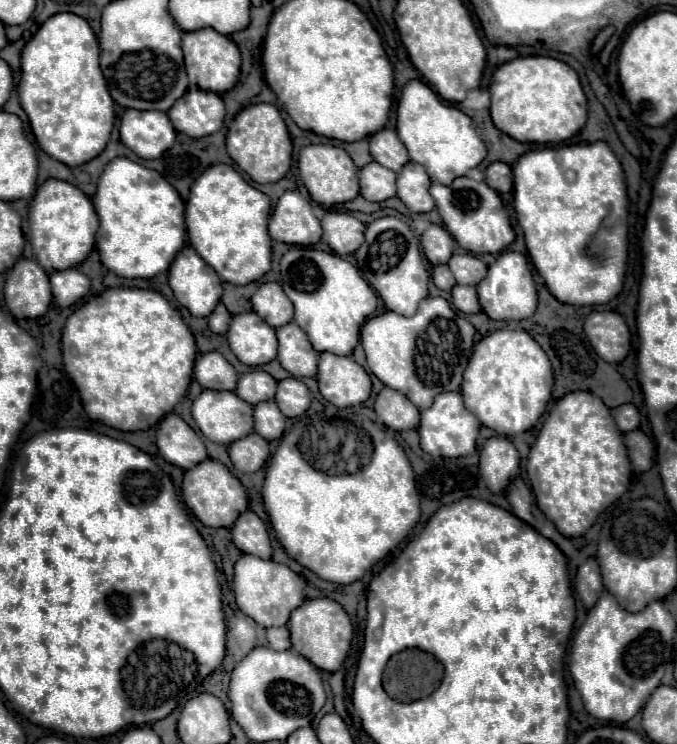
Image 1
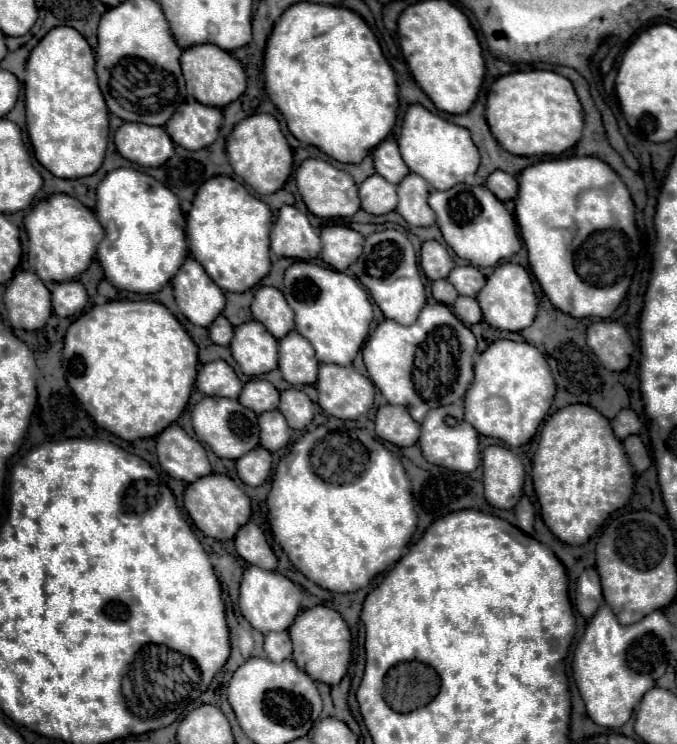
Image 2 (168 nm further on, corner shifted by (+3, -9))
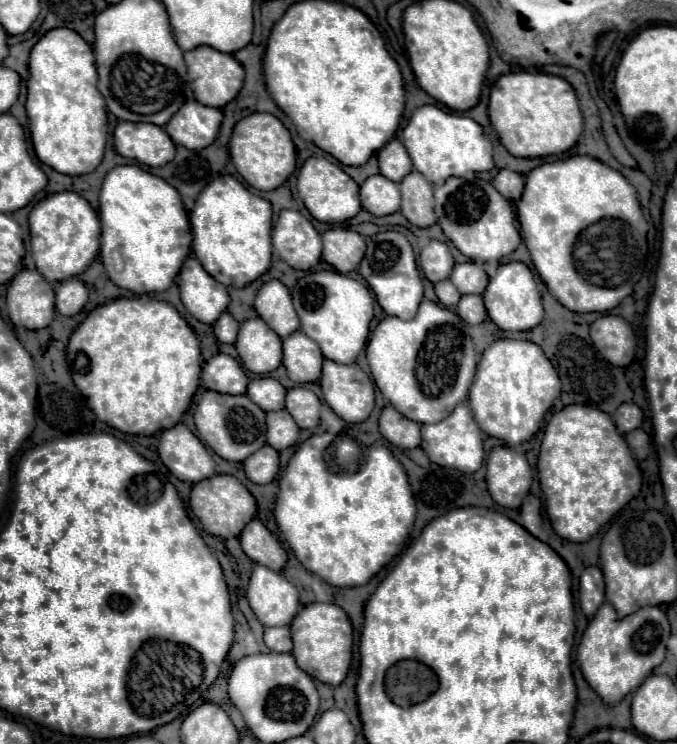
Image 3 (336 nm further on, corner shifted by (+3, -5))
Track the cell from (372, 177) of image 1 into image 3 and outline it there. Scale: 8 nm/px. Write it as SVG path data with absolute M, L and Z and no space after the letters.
M372 175L360 185L360 201L376 217L392 215L400 209L400 187L384 175Z

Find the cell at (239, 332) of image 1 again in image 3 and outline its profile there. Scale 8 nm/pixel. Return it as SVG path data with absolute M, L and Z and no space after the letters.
M248 319L240 325L236 349L244 367L256 375L274 371L282 361L282 339L260 319Z

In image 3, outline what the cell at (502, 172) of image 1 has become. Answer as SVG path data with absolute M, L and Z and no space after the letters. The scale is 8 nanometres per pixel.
M500 169L498 175L492 179L492 183L500 191L500 195L504 195L510 201L518 201L524 189L524 177L510 169Z

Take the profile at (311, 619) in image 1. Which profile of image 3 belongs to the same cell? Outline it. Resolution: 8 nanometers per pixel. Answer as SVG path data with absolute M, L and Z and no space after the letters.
M310 603L294 617L290 631L294 641L292 655L298 667L322 683L340 685L352 661L352 625L348 615L334 603Z

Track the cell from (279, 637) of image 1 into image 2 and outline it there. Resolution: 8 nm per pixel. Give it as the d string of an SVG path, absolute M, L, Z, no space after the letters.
M288 631L280 633L268 633L264 641L264 651L270 661L280 663L292 655L292 641L288 637Z

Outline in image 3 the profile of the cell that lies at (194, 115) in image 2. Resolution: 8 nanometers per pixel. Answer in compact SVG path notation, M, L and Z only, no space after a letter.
M188 101L166 123L168 135L174 143L184 145L190 151L200 151L214 143L222 123L222 111L216 107L204 107L198 101Z

